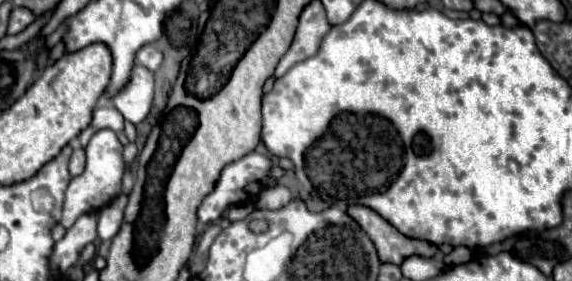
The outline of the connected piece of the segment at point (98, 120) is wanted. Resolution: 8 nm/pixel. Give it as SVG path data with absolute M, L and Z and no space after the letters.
M102 106L102 108L94 110L94 118L92 118L90 126L78 136L80 146L84 148L88 144L88 140L92 138L92 134L96 134L98 130L104 130L104 128L110 128L114 132L122 132L122 128L124 128L122 114L112 106Z

